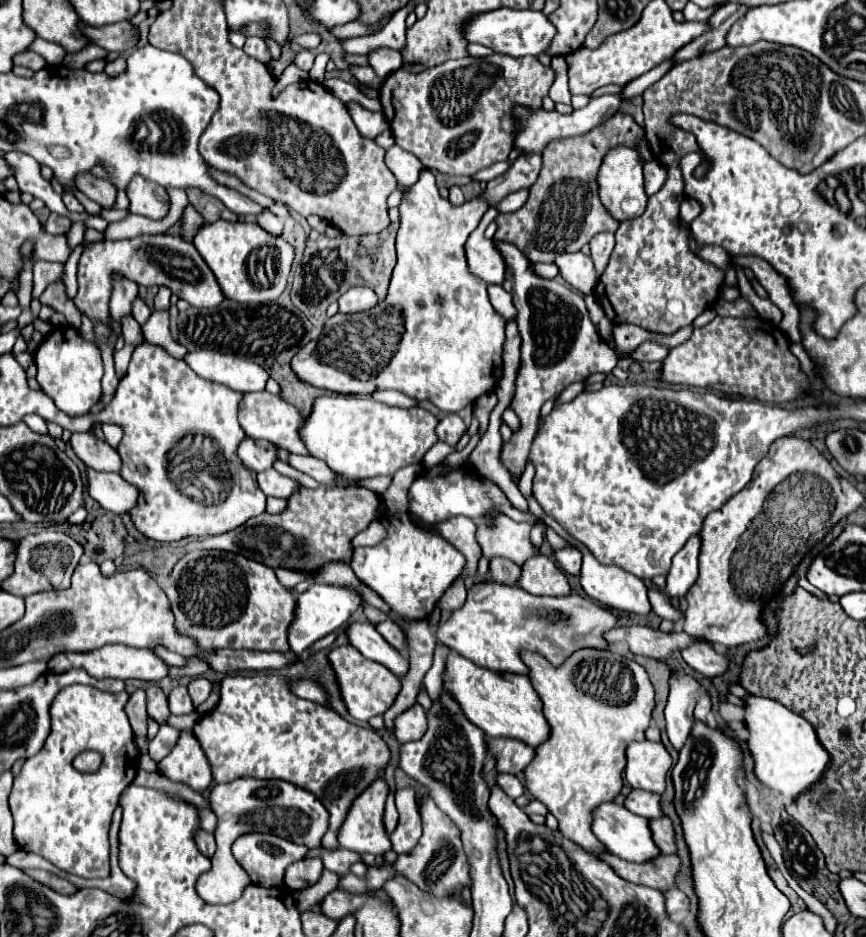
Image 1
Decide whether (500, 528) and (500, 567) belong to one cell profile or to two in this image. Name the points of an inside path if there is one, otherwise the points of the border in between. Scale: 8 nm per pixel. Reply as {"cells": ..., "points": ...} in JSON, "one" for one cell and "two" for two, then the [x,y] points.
{"cells":"two","points":[[490,560],[495,557],[507,558],[508,560],[515,562],[516,564],[518,564],[518,566],[521,567]]}

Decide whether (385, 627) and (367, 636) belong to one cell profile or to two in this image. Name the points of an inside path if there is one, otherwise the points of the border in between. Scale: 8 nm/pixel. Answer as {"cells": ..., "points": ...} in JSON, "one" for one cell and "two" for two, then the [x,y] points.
{"cells":"two","points":[[375,622],[376,630],[380,633],[380,636],[394,650],[406,654]]}

